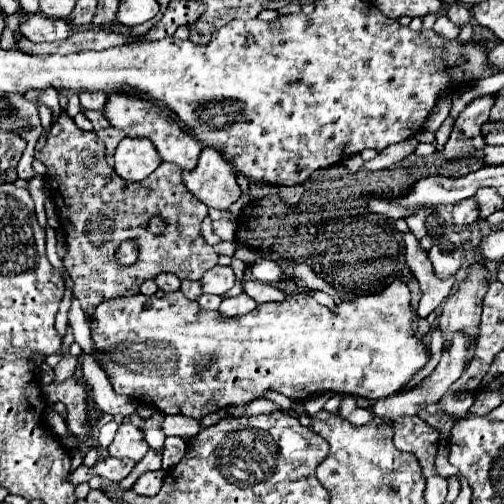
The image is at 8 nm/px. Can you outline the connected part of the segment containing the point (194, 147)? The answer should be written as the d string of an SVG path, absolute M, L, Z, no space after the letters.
M109 96L109 104L105 104L105 116L107 120L123 130L131 138L147 138L153 142L155 150L159 152L163 162L177 164L181 170L191 172L197 166L197 158L203 150L201 142L197 142L189 132L183 130L183 126L175 120L175 116L161 104L155 104L151 100L139 100L143 96Z

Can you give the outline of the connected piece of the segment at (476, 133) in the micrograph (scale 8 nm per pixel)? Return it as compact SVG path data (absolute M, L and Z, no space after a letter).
M479 96L459 114L451 138L441 152L447 160L463 160L487 146L483 136L483 124L489 118L493 102L493 96Z

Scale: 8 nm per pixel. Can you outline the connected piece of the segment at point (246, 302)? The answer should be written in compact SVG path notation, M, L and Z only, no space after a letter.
M241 292L239 296L223 298L223 302L221 302L221 306L219 306L219 312L221 312L223 316L235 318L235 316L243 316L243 314L251 312L255 306L257 306L257 302L255 302L253 298L249 298L245 292Z

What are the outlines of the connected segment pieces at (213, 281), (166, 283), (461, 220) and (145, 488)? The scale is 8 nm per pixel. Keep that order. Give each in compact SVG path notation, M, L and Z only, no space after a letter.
M213 266L201 278L205 294L219 294L223 296L235 284L235 272L231 266Z
M161 272L161 274L157 274L155 276L155 284L161 288L161 290L165 290L165 292L173 292L173 290L179 290L179 278L177 276L173 276L171 272Z
M473 198L453 204L453 222L455 224L471 224L477 218L479 218L479 212L477 212L477 204L473 204Z
M155 470L155 472L145 472L137 478L137 482L133 484L133 492L141 494L141 496L155 496L163 484L165 472L163 470Z

